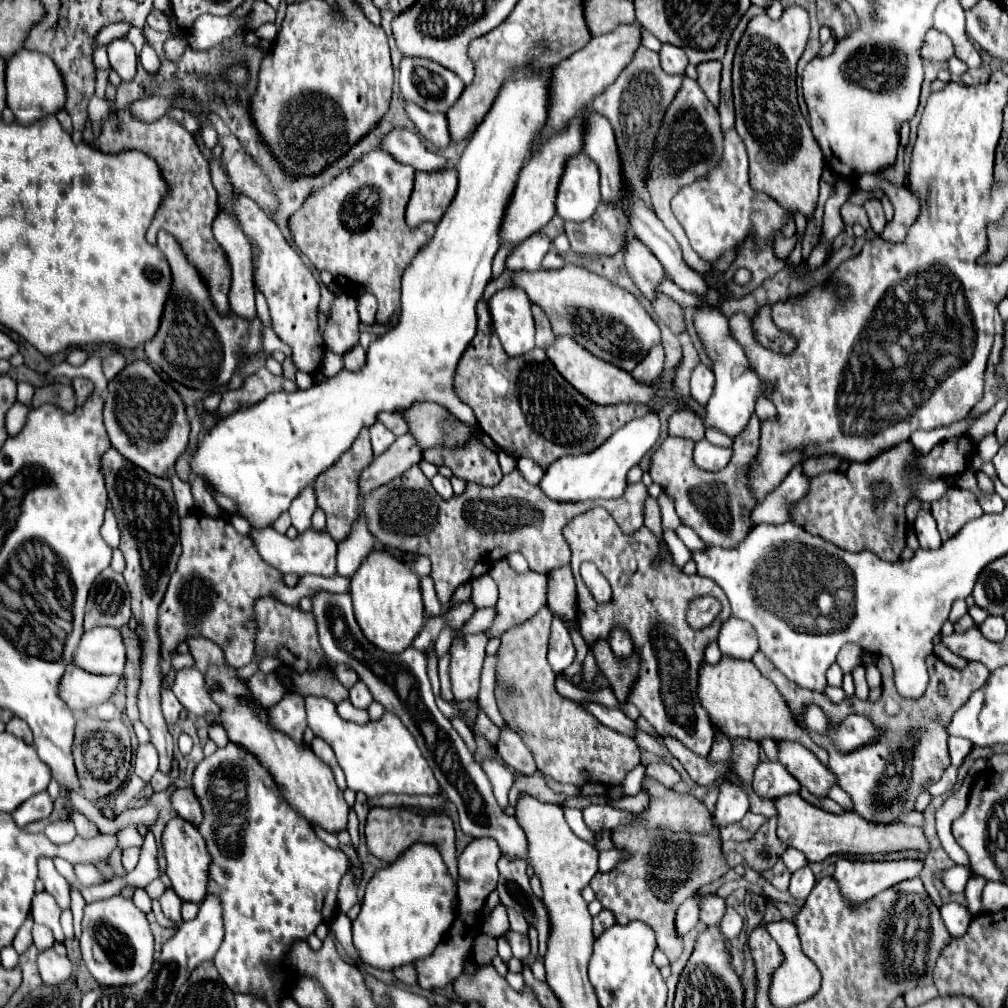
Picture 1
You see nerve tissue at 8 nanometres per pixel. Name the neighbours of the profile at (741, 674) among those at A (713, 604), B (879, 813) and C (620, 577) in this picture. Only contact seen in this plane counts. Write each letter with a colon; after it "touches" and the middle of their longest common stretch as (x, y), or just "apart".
A: apart
B: touches (780, 695)
C: touches (699, 695)

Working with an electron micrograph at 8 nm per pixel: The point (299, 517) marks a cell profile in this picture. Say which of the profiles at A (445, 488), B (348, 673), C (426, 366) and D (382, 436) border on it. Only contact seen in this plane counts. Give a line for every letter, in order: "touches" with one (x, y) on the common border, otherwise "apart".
A: apart
B: apart
C: touches (298, 495)
D: apart

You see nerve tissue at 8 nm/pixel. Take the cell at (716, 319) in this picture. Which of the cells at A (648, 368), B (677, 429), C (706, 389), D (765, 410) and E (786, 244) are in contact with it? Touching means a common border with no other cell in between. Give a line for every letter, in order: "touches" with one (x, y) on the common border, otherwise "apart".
A: apart
B: touches (703, 423)
C: touches (713, 386)
D: touches (756, 400)
E: apart

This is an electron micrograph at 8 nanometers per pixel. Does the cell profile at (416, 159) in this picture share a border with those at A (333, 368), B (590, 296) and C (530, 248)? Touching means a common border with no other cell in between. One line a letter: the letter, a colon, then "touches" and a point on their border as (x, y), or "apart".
A: apart
B: apart
C: apart

